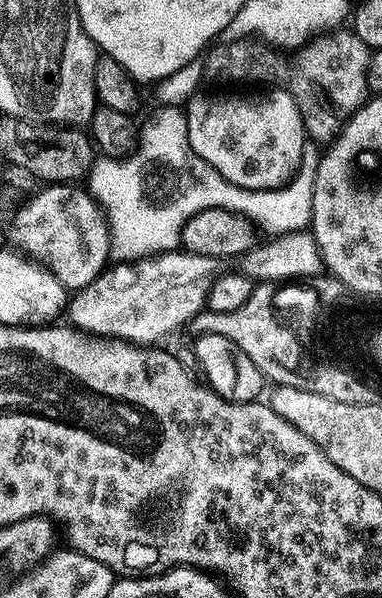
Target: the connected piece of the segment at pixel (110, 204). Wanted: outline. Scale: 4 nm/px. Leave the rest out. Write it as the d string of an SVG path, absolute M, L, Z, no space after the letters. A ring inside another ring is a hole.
M166 106L160 107L161 111L154 116L153 122L149 122L144 127L143 125L139 130L139 141L137 149L128 157L120 158L108 158L98 157L93 163L92 169L89 170L87 175L87 189L90 194L96 198L100 203L102 209L106 214L106 218L109 221L109 252L110 255L118 263L121 264L133 264L143 258L151 258L155 254L164 254L166 252L173 252L181 246L181 229L183 224L192 214L198 214L204 210L210 210L211 208L219 208L220 210L230 210L236 214L241 214L242 217L248 219L258 231L266 230L269 236L280 236L282 234L296 234L304 231L306 227L312 223L313 220L313 185L315 184L315 176L317 175L316 165L302 164L297 167L296 174L292 175L284 185L276 186L273 190L248 190L247 188L239 188L235 184L231 184L223 176L219 176L219 172L215 172L215 168L211 168L211 164L207 164L207 160L203 160L195 151L189 149L189 133L187 132L187 120L185 119L185 111L180 106Z

